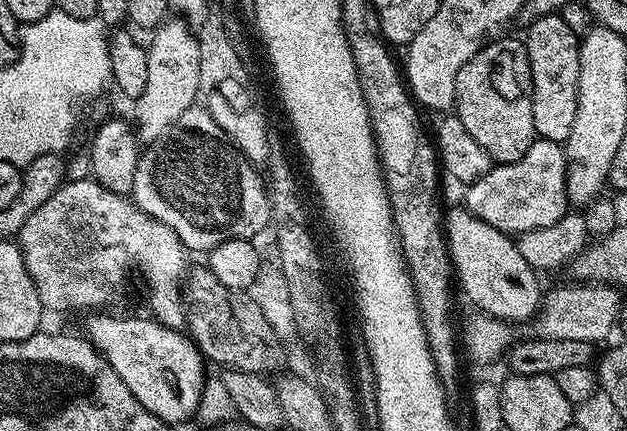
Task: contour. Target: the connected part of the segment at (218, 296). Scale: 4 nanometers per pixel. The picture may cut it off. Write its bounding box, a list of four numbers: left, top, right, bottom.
[182,267,285,375]

